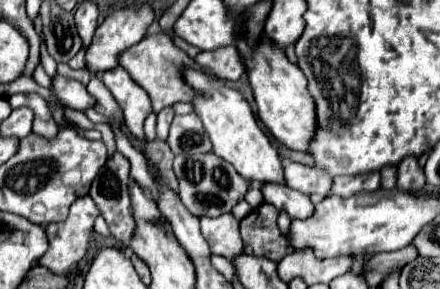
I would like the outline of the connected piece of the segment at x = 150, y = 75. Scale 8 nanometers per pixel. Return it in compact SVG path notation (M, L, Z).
M165 32L153 34L153 36L145 36L139 44L131 46L125 50L125 54L119 56L119 66L125 68L129 72L129 76L147 90L151 102L153 102L153 112L161 112L163 108L175 104L175 102L189 102L193 98L193 90L189 90L189 86L185 86L179 70L185 66L193 66L199 68L183 50L175 48L171 42L171 36Z

